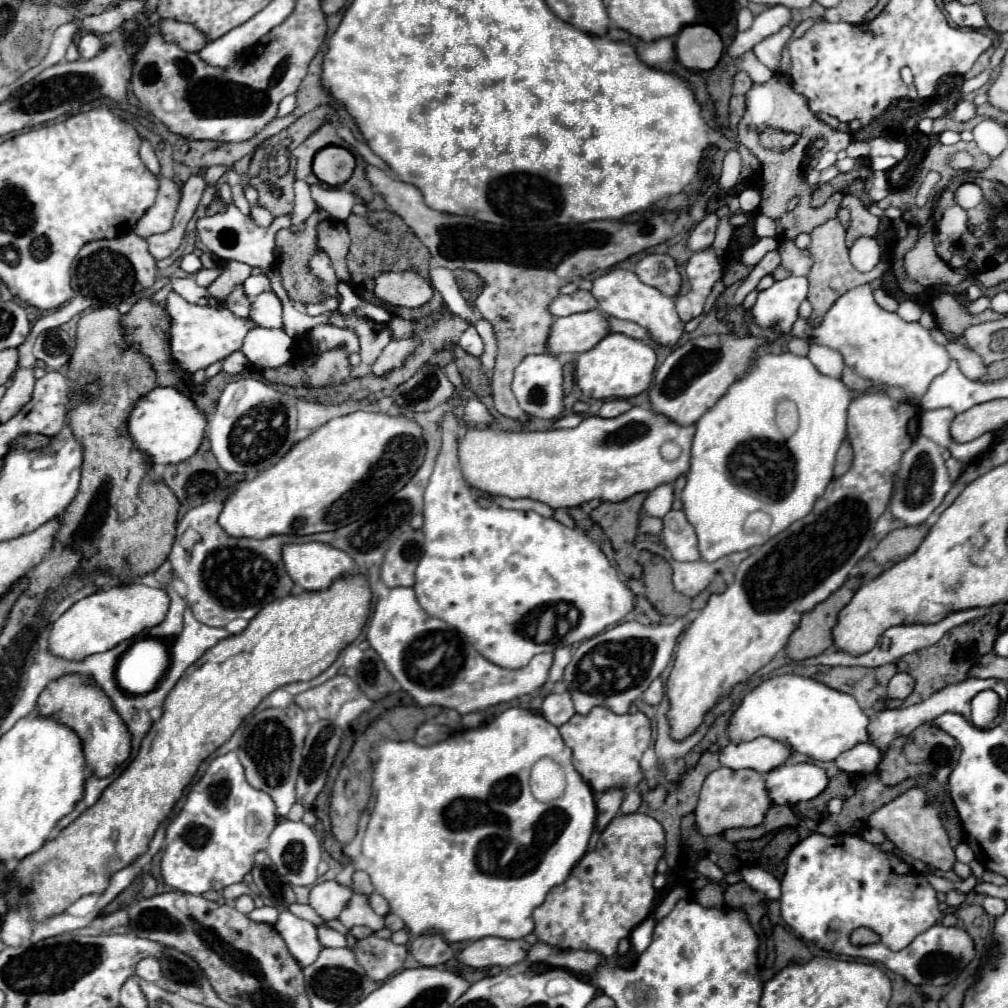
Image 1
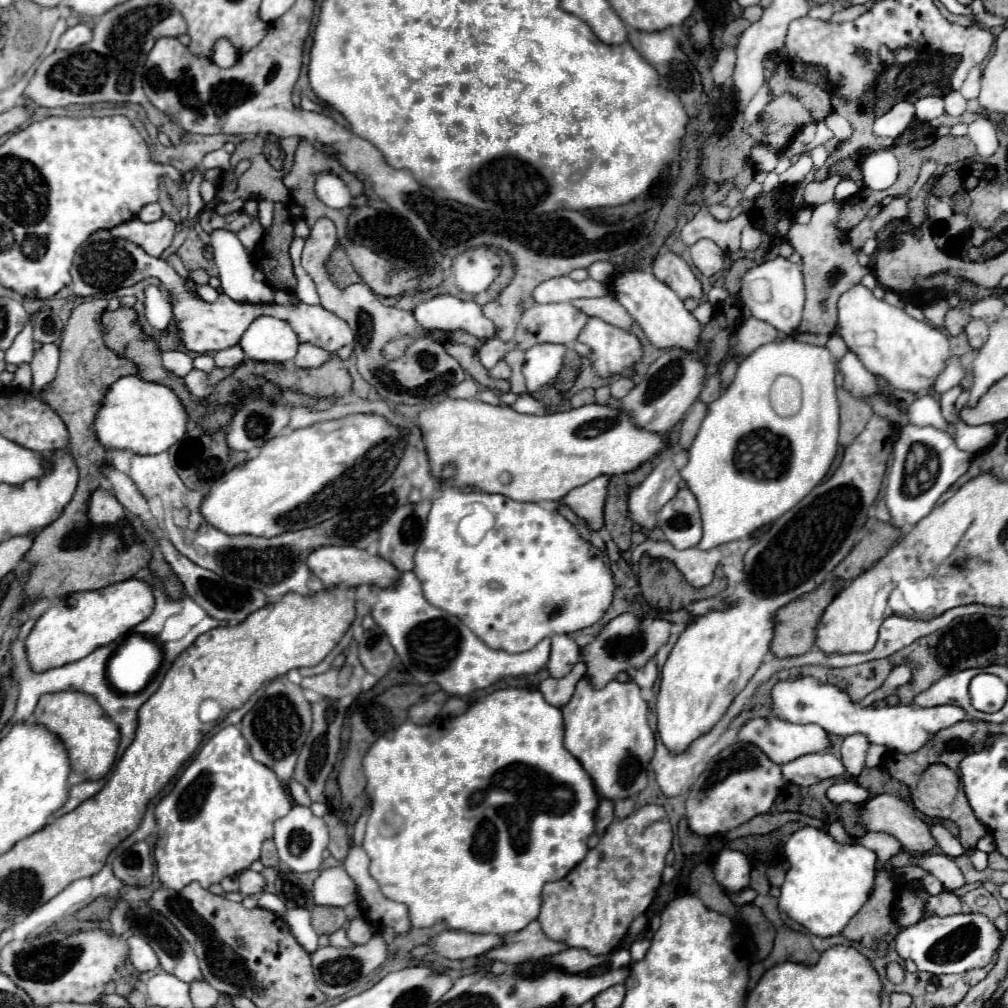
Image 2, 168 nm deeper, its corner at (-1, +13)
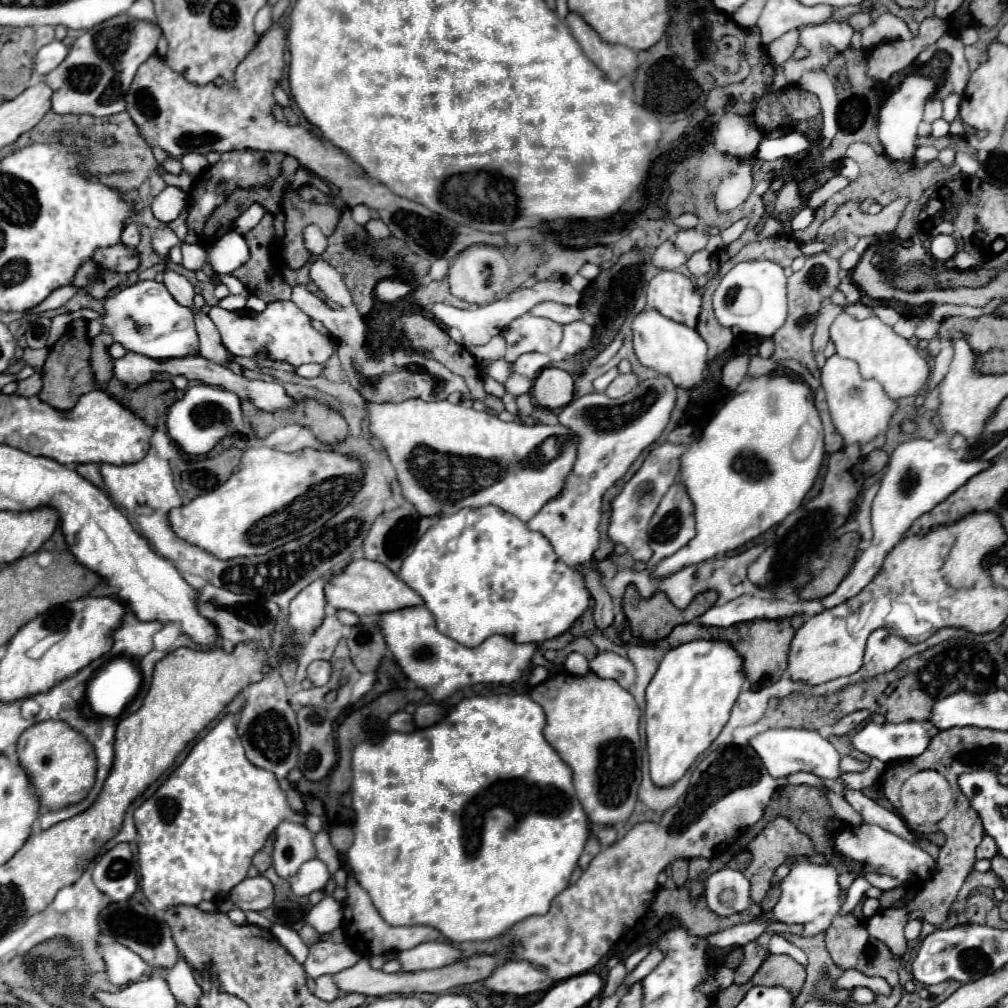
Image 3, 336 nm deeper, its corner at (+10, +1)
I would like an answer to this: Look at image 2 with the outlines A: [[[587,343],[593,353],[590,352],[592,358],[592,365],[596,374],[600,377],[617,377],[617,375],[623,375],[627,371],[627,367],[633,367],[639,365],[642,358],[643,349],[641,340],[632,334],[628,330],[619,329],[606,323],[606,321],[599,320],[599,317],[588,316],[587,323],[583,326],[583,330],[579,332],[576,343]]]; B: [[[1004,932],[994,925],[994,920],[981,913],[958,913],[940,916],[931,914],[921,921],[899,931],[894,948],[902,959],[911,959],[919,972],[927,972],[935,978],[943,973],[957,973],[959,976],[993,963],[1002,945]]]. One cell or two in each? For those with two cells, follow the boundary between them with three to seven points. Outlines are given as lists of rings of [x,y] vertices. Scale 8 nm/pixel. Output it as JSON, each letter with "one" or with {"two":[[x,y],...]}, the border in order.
{"A":"one","B":"one"}

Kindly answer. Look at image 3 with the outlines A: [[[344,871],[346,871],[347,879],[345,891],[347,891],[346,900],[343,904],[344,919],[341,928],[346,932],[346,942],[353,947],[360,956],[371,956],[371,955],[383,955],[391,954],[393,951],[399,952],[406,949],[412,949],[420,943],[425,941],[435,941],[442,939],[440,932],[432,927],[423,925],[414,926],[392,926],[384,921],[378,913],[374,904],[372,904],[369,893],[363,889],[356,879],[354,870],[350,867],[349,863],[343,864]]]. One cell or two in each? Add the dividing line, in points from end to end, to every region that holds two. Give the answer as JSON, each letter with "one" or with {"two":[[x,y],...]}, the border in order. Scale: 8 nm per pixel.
{"A":"one"}

